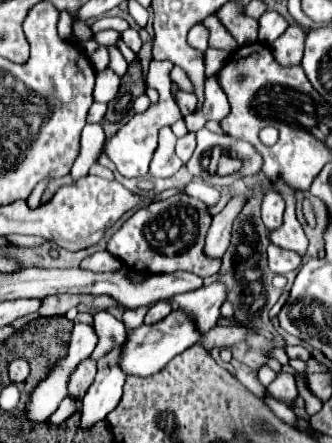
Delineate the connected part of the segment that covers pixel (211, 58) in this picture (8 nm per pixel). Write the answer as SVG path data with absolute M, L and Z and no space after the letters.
M208 47L204 55L206 55L206 77L214 75L222 67L222 63L226 63L226 59L228 59L226 51L214 49L214 47Z

